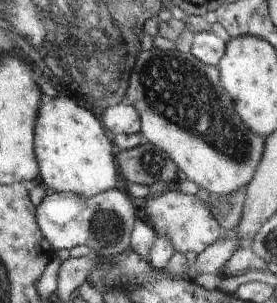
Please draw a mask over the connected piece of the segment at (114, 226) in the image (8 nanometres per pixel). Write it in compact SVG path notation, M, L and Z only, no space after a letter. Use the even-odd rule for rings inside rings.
M115 187L92 198L50 191L36 207L38 226L54 252L82 245L98 256L116 256L128 250L136 216L130 196Z

